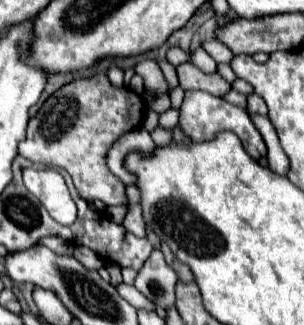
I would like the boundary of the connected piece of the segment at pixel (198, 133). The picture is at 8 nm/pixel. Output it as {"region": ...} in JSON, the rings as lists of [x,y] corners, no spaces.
{"region":[[[187,90],[185,92],[185,100],[181,104],[181,118],[179,118],[179,124],[183,128],[185,134],[189,134],[189,138],[193,142],[201,142],[201,140],[211,140],[213,134],[217,132],[223,132],[223,130],[231,130],[239,136],[239,140],[243,142],[245,150],[255,158],[255,160],[261,160],[267,156],[267,148],[265,148],[265,142],[259,134],[259,130],[255,128],[253,120],[249,118],[249,114],[241,108],[235,108],[231,104],[227,104],[223,98],[219,96],[211,96],[209,92],[195,92],[195,90]]]}

